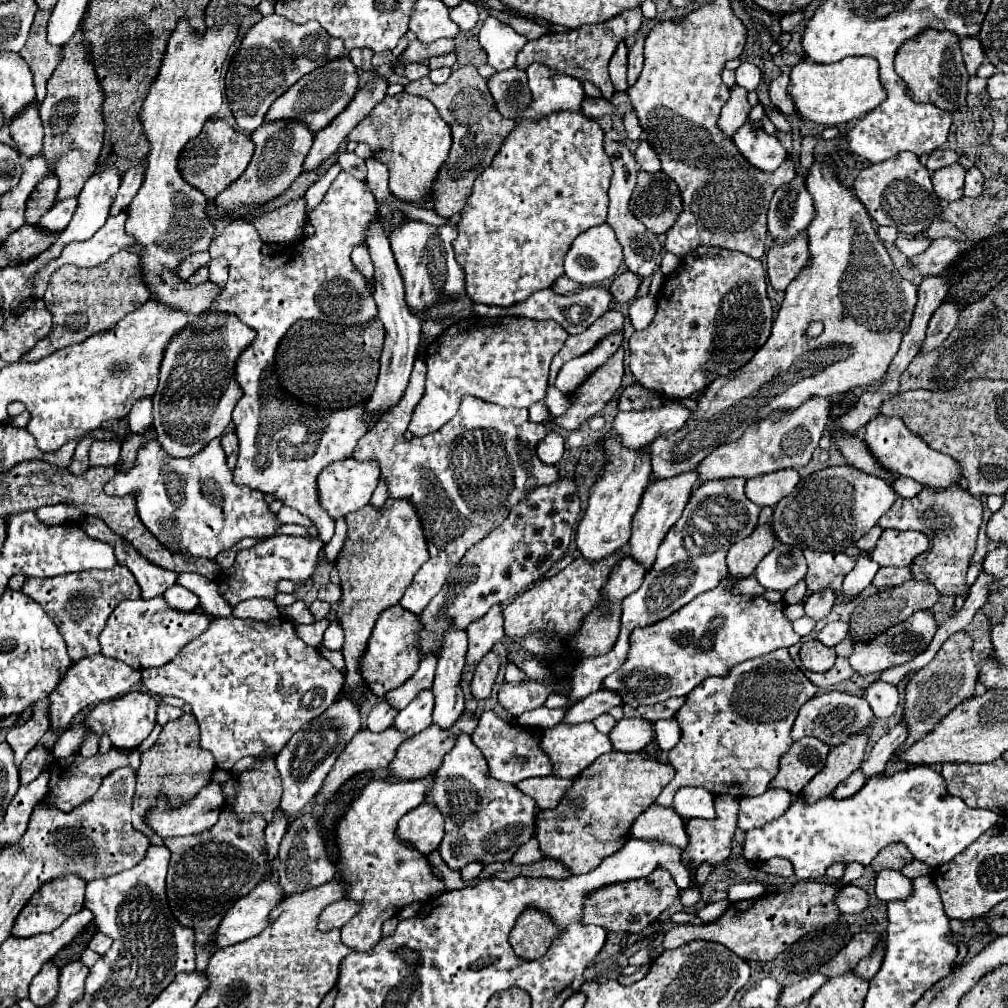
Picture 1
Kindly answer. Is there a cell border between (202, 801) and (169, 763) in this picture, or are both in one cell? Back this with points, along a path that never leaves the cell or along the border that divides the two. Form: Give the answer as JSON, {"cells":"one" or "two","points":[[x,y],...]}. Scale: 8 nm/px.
{"cells":"two","points":[[145,819],[150,809],[154,808],[158,793],[166,792],[171,806],[180,806],[211,782],[212,771],[216,767]]}

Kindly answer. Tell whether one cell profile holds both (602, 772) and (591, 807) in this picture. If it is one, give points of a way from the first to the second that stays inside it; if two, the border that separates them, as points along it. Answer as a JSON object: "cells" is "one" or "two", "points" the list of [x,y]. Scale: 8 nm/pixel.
{"cells":"one","points":[[602,793],[595,799]]}

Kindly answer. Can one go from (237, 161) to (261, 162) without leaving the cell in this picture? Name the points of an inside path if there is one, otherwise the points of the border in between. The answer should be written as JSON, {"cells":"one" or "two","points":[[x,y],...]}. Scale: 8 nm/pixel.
{"cells":"two","points":[[213,201],[218,193],[221,193],[234,181],[237,181],[240,175],[248,168],[255,151],[255,145],[250,135]]}

